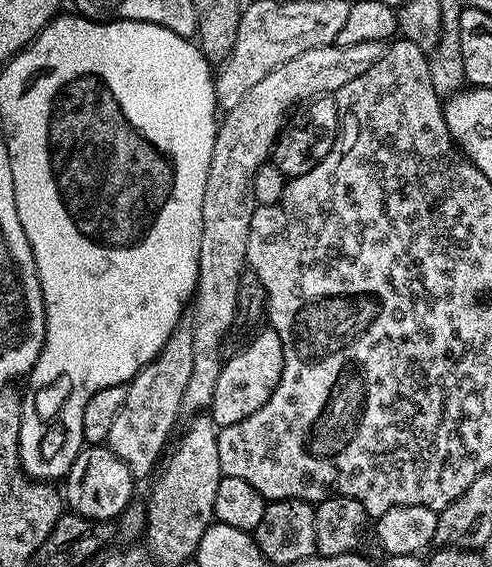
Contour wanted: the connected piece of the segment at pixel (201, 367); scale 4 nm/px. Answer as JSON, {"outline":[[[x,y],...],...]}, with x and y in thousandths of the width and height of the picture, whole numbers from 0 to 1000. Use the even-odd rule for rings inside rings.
{"outline":[[[679,74],[665,81],[648,81],[640,88],[616,88],[616,95],[600,95],[600,102],[591,102],[591,109],[575,109],[575,116],[551,123],[551,131],[543,131],[543,138],[535,138],[535,145],[524,145],[520,152],[510,152],[502,173],[494,173],[494,180],[486,180],[486,187],[463,192],[463,196],[455,199],[457,212],[453,205],[453,210],[443,217],[437,265],[429,272],[429,300],[421,307],[421,335],[413,335],[413,413],[409,414],[409,432],[404,434],[404,483],[400,485],[400,511],[388,531],[388,557],[392,550],[392,566],[388,566],[388,577],[392,580],[392,601],[388,603],[388,667],[380,667],[380,684],[372,688],[372,705],[368,709],[370,728],[382,730],[382,727],[400,727],[392,730],[409,730],[415,728],[409,727],[415,720],[419,725],[433,718],[437,677],[445,674],[445,660],[449,658],[449,644],[453,640],[449,612],[457,607],[457,593],[461,600],[461,594],[474,584],[478,533],[486,533],[486,490],[502,478],[502,413],[510,413],[510,384],[514,383],[516,370],[526,365],[518,342],[514,340],[514,323],[518,321],[522,302],[549,280],[551,270],[565,250],[565,242],[571,240],[583,213],[589,210],[591,199],[598,196],[596,183],[614,182],[612,185],[618,185],[626,178],[642,176],[646,169],[667,169],[685,164],[697,152],[705,152],[705,145],[713,145],[713,138],[730,138],[730,131],[738,131],[738,123],[752,120],[754,115],[774,101],[776,90],[776,74],[732,76],[730,81],[697,81],[695,85]]]}

